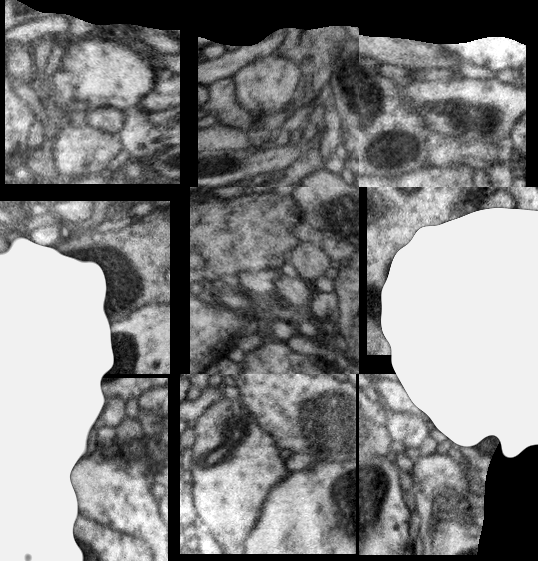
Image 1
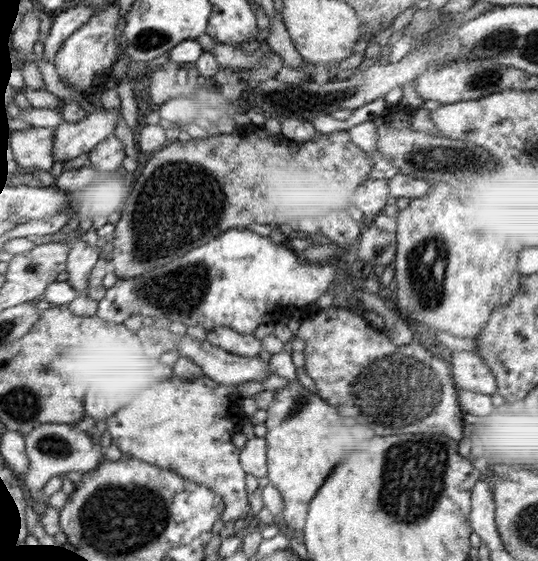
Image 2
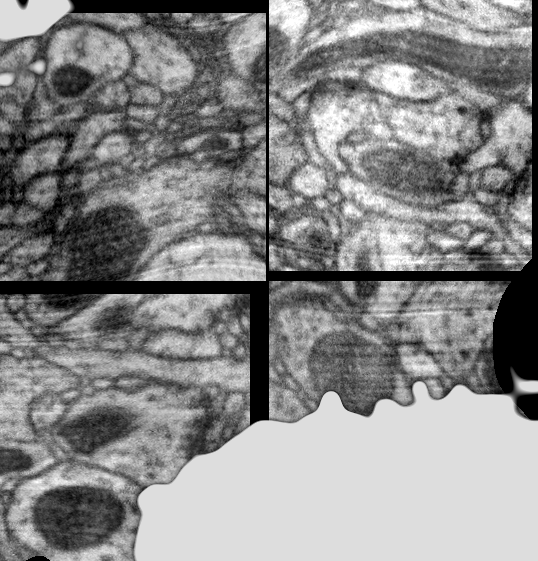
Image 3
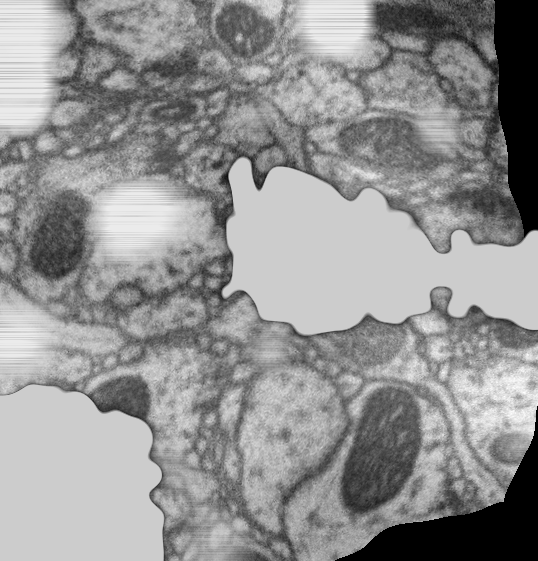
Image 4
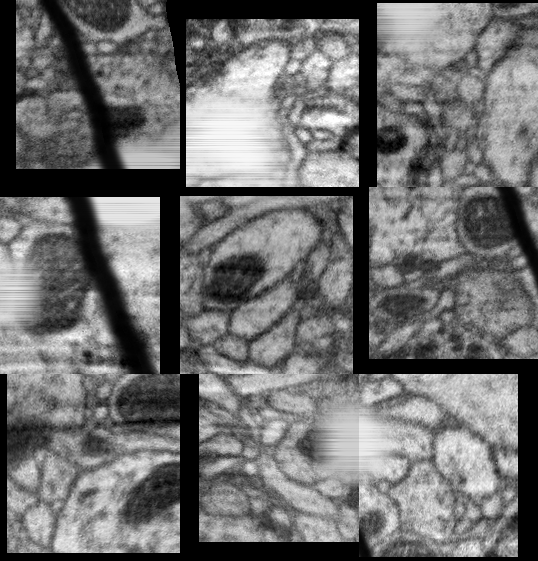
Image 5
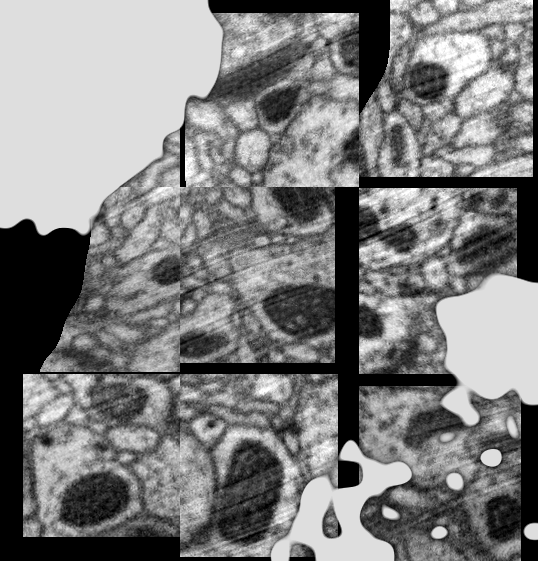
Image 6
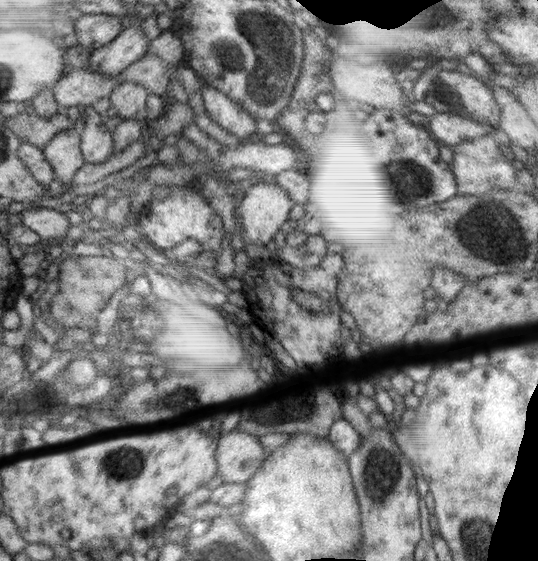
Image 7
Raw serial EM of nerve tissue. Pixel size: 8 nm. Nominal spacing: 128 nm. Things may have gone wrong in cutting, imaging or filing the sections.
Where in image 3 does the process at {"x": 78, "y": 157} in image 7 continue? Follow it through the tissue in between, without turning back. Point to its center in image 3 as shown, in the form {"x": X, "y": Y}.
{"x": 99, "y": 123}

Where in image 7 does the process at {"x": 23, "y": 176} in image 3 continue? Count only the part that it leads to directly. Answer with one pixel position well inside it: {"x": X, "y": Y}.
{"x": 114, "y": 58}

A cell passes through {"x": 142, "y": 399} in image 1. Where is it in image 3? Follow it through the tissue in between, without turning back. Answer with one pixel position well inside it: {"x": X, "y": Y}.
{"x": 167, "y": 343}

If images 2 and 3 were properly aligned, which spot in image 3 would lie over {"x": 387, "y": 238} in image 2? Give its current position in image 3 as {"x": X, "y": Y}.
{"x": 326, "y": 228}

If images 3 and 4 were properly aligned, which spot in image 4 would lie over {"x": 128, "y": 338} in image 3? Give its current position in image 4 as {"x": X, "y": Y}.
{"x": 118, "y": 312}

